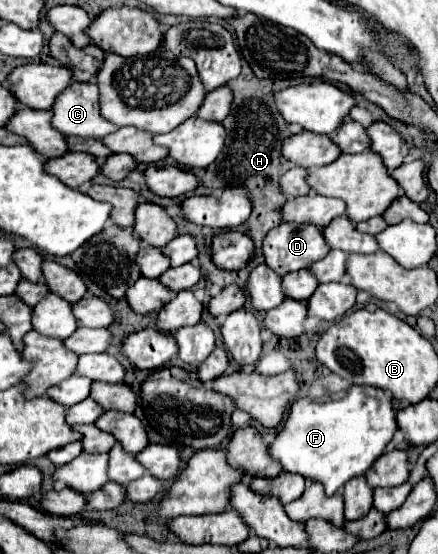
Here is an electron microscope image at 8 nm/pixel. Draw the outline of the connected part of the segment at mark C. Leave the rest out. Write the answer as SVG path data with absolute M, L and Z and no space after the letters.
M72 82L64 92L56 96L52 106L52 126L64 136L80 138L104 138L106 134L118 130L100 118L96 96L98 88L94 82Z

